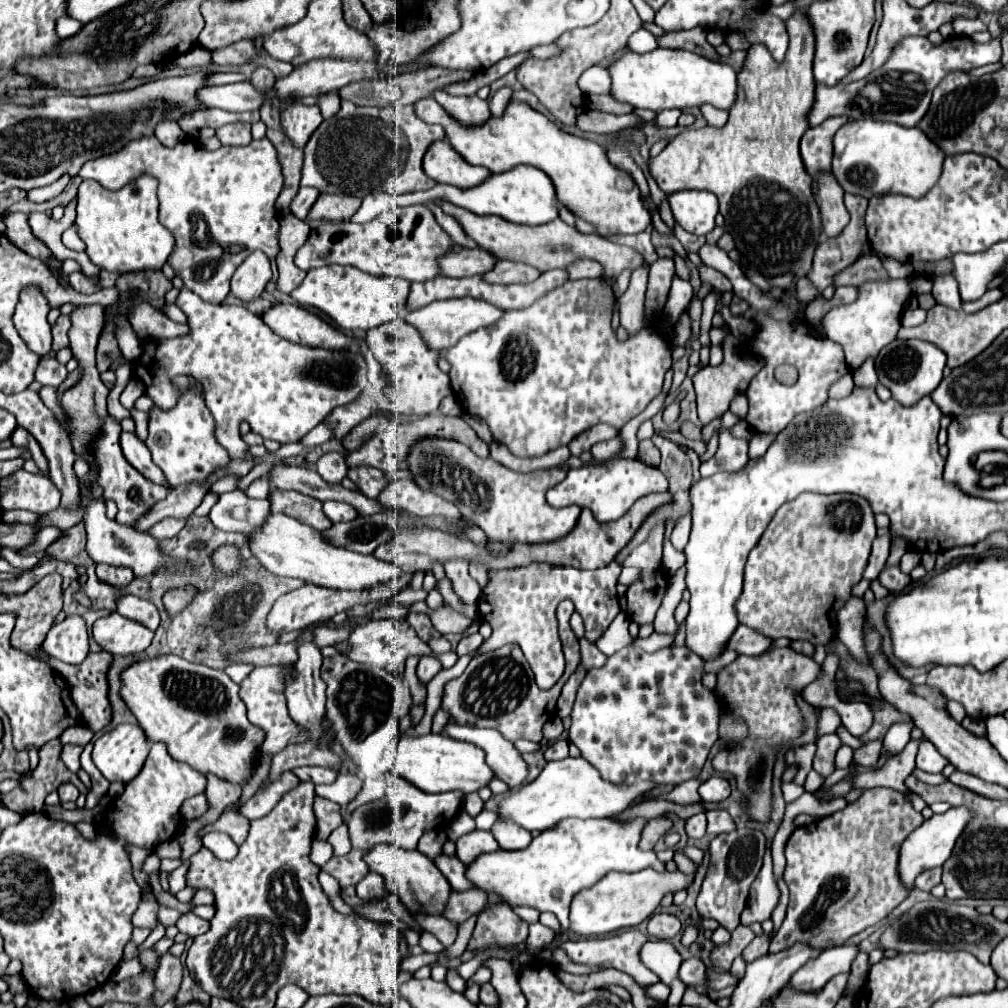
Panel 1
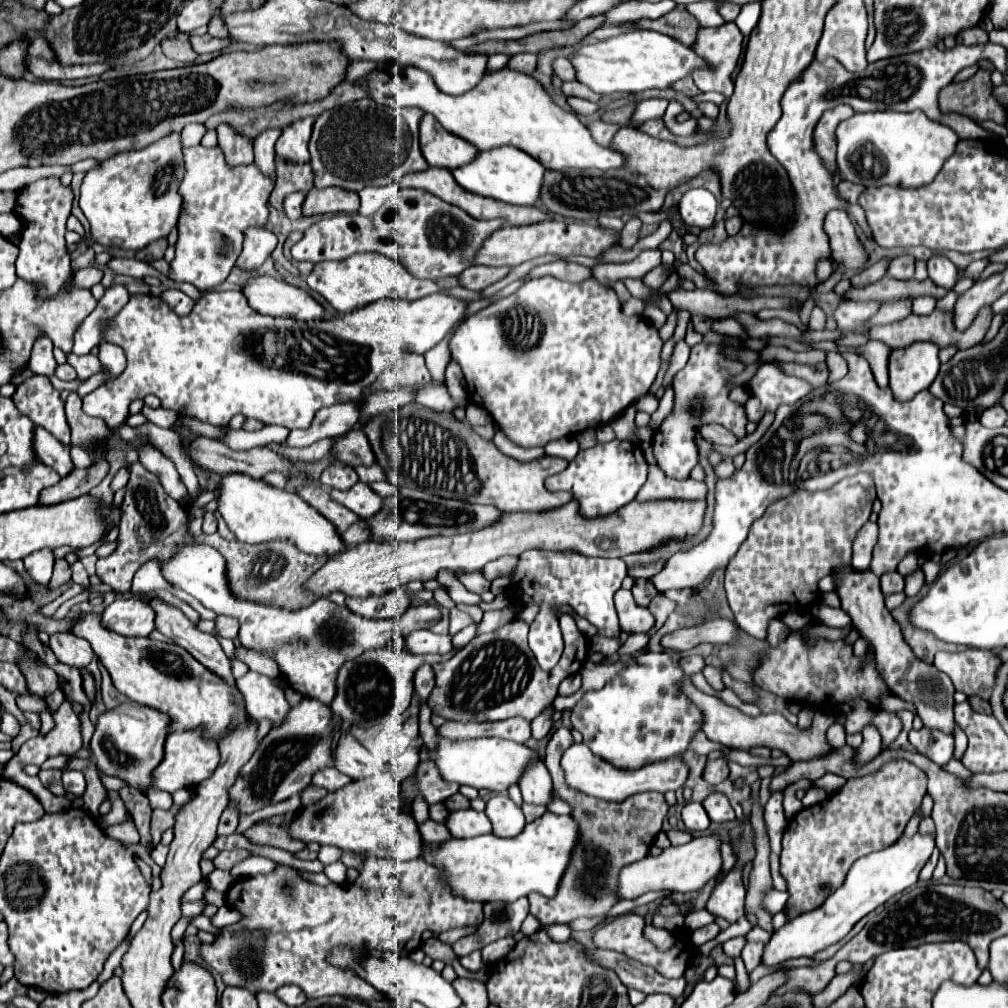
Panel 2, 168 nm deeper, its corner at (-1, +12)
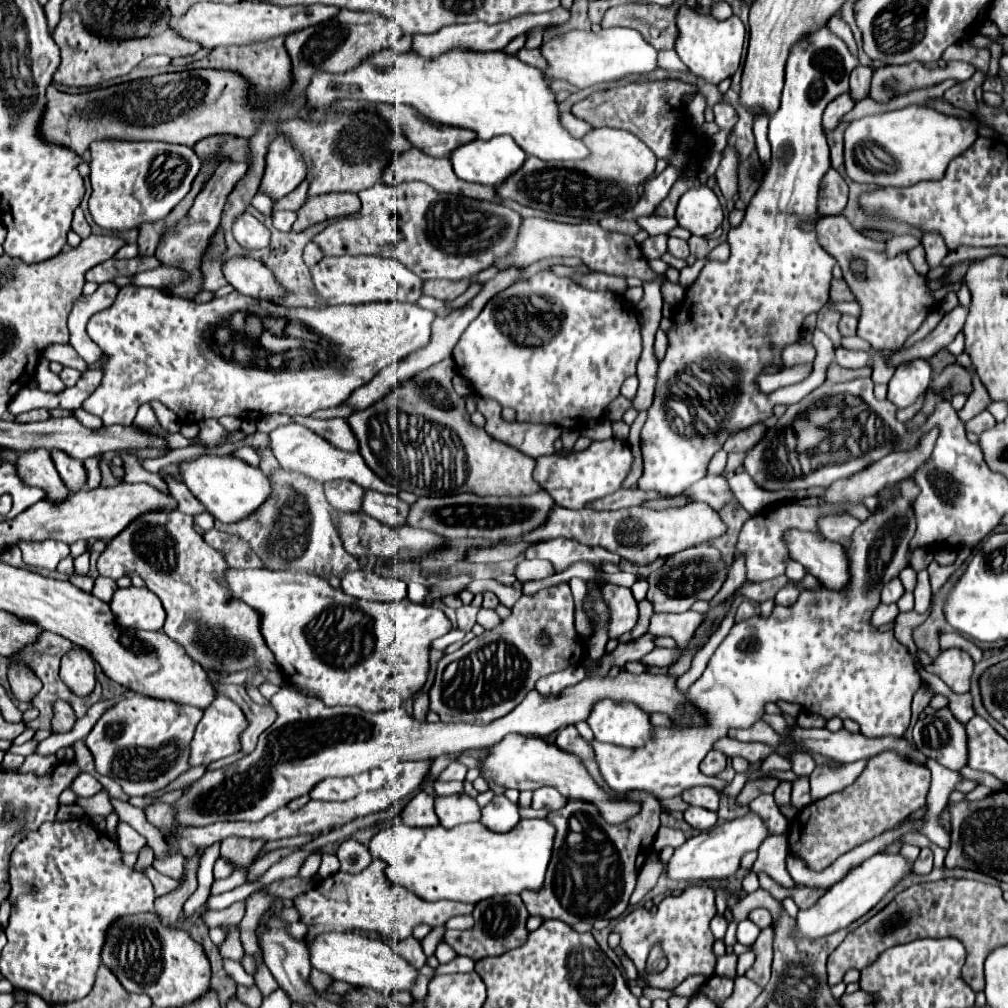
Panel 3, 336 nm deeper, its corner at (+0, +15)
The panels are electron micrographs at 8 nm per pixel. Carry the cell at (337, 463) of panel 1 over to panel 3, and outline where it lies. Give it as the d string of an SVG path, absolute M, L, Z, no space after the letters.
M331 481L325 485L325 495L335 511L359 513L365 491L351 481Z

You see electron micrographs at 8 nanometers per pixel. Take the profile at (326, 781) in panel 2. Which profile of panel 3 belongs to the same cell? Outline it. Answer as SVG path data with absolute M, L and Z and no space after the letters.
M333 777L315 785L315 789L309 795L311 799L319 799L319 801L347 801L357 793L359 793L359 787L353 779Z

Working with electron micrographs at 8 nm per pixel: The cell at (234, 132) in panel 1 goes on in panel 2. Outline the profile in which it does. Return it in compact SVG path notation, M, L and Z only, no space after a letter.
M220 124L216 132L218 132L218 146L224 150L228 164L234 164L234 166L250 164L254 160L252 140L248 140L246 136L240 136L236 128L228 128L228 124Z

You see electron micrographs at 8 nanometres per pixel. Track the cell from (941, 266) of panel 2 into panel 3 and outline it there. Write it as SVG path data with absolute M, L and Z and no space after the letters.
M923 233L921 245L925 247L927 261L929 261L931 267L939 267L943 257L949 253L949 249L947 249L943 237L939 237L939 233Z

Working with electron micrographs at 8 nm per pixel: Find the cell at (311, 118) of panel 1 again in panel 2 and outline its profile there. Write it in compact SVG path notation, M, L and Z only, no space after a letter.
M306 116L284 126L276 142L276 154L290 162L308 162L308 140L314 120L314 116Z

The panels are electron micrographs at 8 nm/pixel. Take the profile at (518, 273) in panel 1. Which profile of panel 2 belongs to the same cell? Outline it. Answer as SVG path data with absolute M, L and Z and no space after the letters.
M472 266L460 274L460 284L464 284L468 290L484 290L486 286L502 280L510 270L512 268L508 268L508 266L500 266L500 268Z

